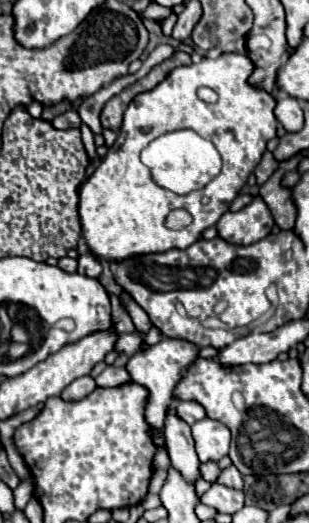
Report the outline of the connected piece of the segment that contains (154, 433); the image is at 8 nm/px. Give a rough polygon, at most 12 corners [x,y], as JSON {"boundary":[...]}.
{"boundary":[[163,338],[127,362],[147,388],[145,422],[165,448],[173,386],[197,356],[193,342]]}

